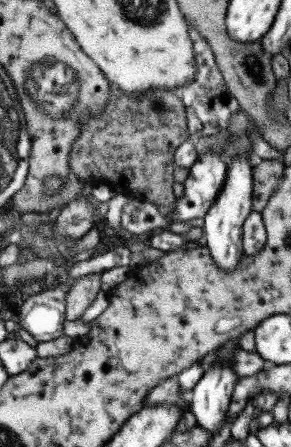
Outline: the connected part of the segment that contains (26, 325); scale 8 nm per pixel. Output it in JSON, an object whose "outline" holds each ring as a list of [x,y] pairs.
{"outline":[[[68,279],[66,284],[31,295],[22,304],[18,322],[38,343],[63,336],[65,294],[78,279]]]}

